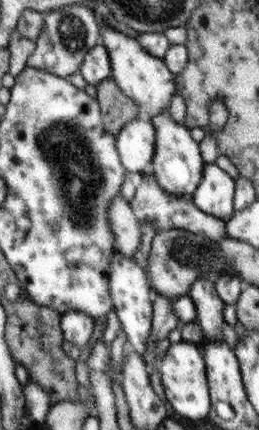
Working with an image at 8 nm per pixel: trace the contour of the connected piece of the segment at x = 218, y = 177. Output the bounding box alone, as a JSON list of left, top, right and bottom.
[193,162,235,222]

